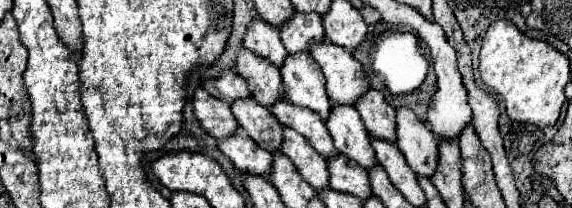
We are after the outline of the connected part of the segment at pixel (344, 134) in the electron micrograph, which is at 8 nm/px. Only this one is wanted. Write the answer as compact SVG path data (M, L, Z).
M333 105L331 115L325 125L327 125L339 153L357 161L363 169L377 165L377 157L371 147L369 135L365 131L361 115L355 107Z

